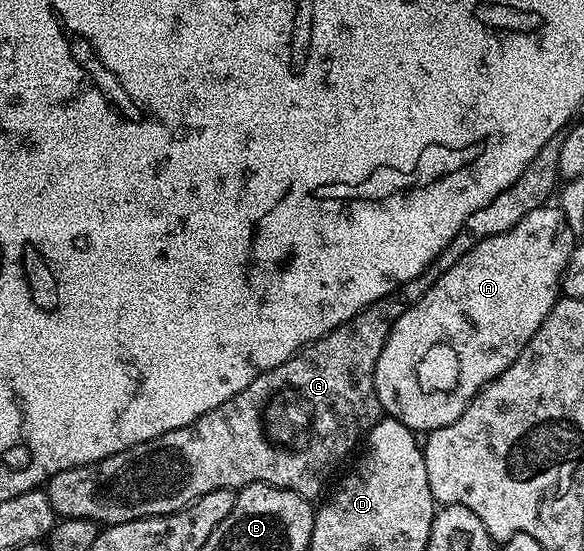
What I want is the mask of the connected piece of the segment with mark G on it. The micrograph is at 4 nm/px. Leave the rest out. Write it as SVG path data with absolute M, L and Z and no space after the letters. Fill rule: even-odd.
M562 134L545 141L545 145L541 145L541 153L529 161L525 173L521 173L521 177L517 177L509 189L497 193L497 197L493 197L485 209L477 209L473 220L475 235L471 229L458 231L449 246L441 249L439 256L420 275L401 283L398 291L390 291L384 299L378 299L360 315L353 316L314 343L304 345L281 365L261 373L261 377L249 381L241 393L229 397L229 401L217 405L217 409L205 413L181 429L173 429L153 441L139 443L99 463L87 463L83 467L65 469L50 476L45 490L56 516L64 519L92 519L100 525L124 523L154 515L171 515L174 511L182 511L190 503L196 503L205 493L248 487L251 483L287 487L301 497L318 500L324 494L323 486L342 465L343 458L358 443L360 446L361 440L381 418L379 398L375 392L375 366L397 317L412 307L443 276L443 272L453 269L453 265L457 265L457 261L461 261L461 257L465 257L465 253L475 247L477 240L503 235L513 229L521 217L529 217L533 209L544 206L550 200L547 198L556 194L560 182L559 150L562 144Z

